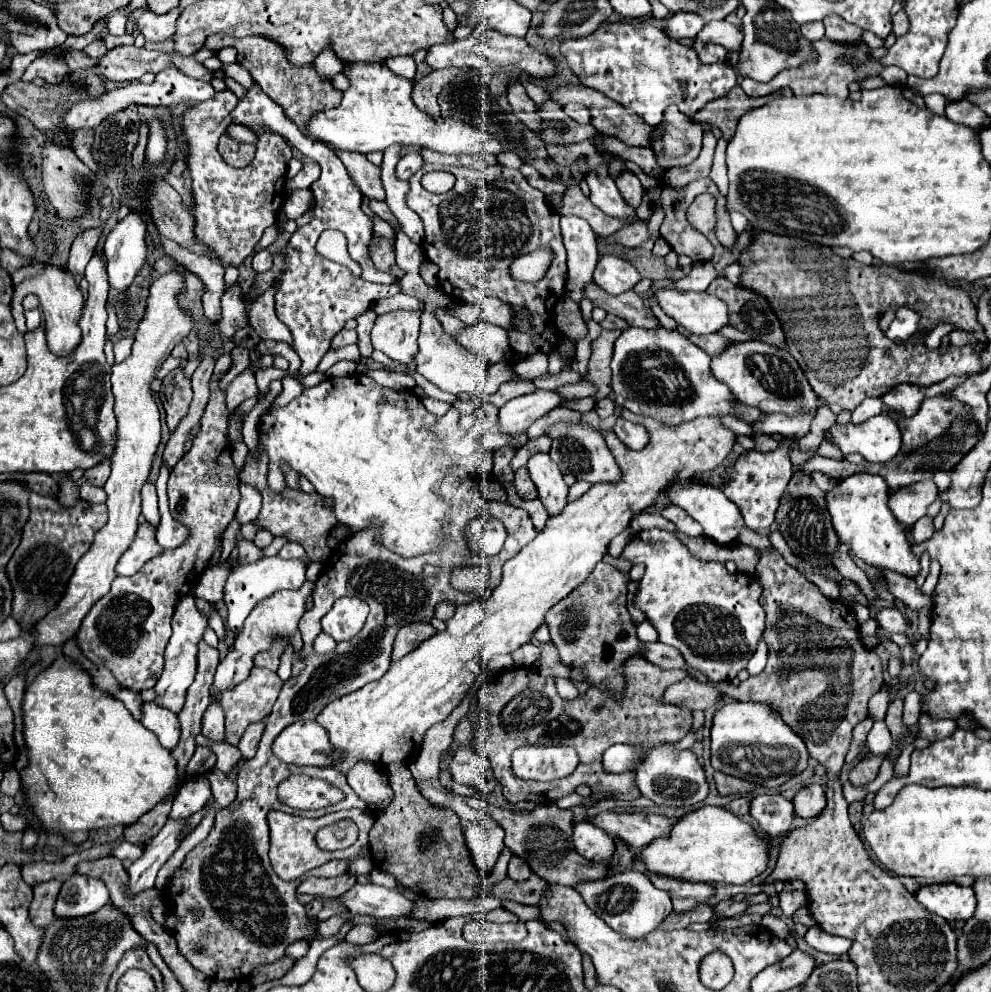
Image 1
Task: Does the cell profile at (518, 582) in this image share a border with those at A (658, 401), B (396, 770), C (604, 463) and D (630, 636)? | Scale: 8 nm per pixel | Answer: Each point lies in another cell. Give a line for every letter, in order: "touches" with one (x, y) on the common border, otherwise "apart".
A: touches (666, 425)
B: touches (394, 761)
C: touches (614, 458)
D: touches (570, 591)

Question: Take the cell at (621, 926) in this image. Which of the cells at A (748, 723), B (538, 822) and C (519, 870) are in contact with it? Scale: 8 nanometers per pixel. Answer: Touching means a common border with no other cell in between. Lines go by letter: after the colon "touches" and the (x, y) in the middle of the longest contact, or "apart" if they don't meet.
A: apart
B: touches (590, 880)
C: apart

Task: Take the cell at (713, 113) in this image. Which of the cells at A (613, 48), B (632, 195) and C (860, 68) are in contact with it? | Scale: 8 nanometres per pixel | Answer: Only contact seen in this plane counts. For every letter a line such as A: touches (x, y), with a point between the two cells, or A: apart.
A: touches (716, 97)
B: apart
C: touches (747, 94)

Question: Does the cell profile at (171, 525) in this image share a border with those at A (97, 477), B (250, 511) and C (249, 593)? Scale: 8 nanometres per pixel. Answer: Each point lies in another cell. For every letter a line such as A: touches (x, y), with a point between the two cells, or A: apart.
A: apart
B: apart
C: apart

